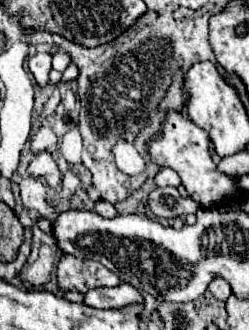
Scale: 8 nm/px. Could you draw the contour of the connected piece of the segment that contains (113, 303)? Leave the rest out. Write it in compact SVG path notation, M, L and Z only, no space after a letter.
M119 284L115 288L95 288L85 294L83 304L93 306L93 308L123 308L129 304L139 304L143 298L141 294L129 286L129 284Z

